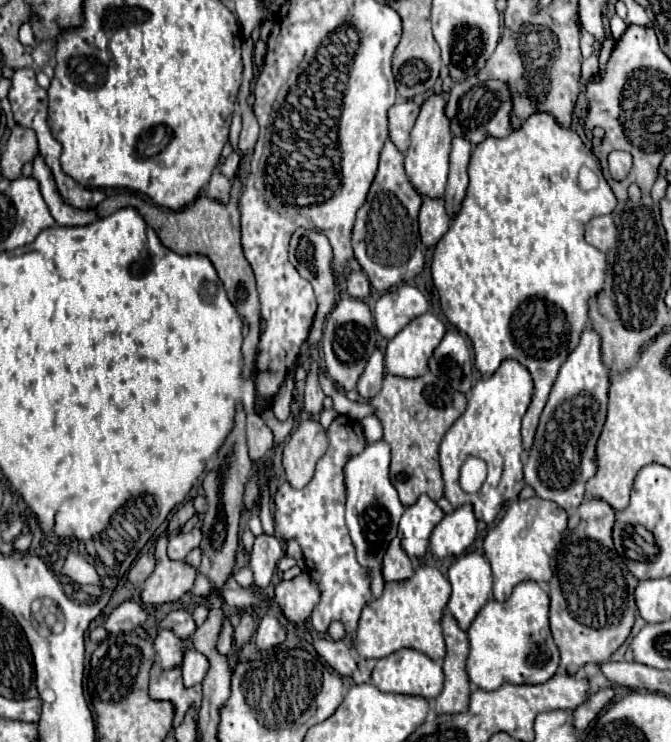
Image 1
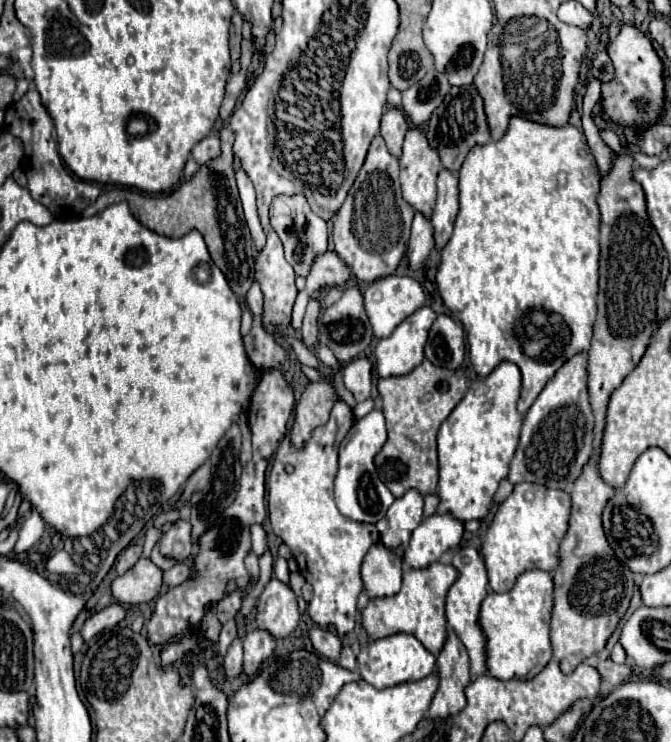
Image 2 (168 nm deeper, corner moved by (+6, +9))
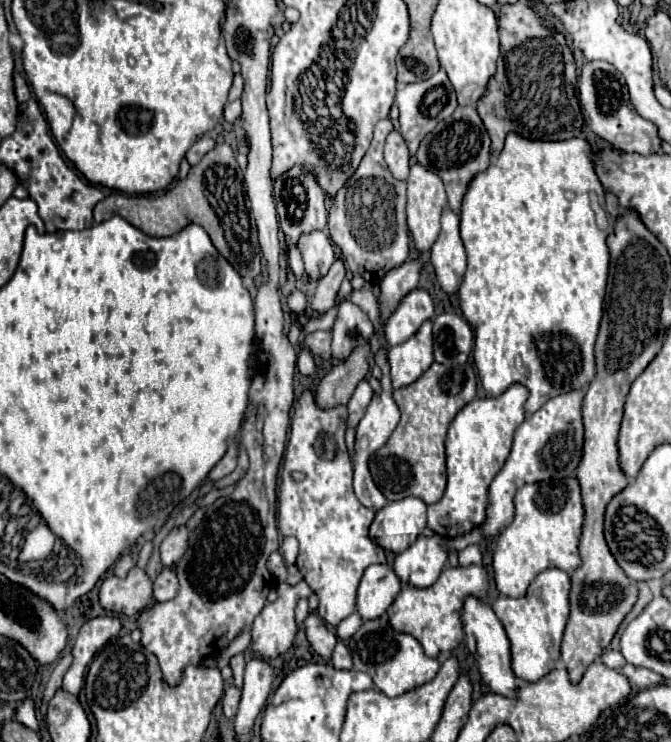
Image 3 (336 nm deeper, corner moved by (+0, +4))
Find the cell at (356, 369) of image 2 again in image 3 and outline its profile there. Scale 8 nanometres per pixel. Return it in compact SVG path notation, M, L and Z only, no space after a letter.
M362 380L356 386L356 392L348 402L348 426L356 426L362 420L362 416L366 414L368 404L372 402L372 396L374 396L372 386L368 384L368 380Z

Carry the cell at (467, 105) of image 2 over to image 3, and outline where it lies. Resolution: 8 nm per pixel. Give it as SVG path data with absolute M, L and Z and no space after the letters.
M458 106L448 122L438 124L420 144L416 158L422 166L436 172L448 194L448 206L454 212L460 212L462 196L468 188L468 182L482 170L490 166L490 136L478 116L476 106Z

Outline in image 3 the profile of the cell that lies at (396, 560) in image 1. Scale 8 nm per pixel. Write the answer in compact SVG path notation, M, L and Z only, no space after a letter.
M372 564L366 568L356 598L356 610L364 620L380 618L400 592L400 578L388 564Z

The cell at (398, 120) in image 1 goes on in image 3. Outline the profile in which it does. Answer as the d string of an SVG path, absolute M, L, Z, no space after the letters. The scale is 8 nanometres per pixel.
M392 130L386 138L386 148L384 148L384 158L386 164L390 168L390 172L394 174L394 178L398 180L406 180L408 178L408 146L402 140L402 134Z

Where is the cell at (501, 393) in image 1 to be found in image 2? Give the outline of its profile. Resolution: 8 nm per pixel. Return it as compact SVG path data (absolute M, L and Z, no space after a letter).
M500 363L488 377L480 377L470 391L464 395L464 399L454 407L454 411L448 415L448 419L442 423L438 431L438 459L440 459L440 483L438 483L438 507L436 513L444 515L450 513L458 521L470 521L470 519L482 519L490 505L492 497L498 489L498 483L508 475L508 467L512 461L512 455L518 445L518 435L522 427L522 415L516 409L518 397L520 397L520 369L514 363Z

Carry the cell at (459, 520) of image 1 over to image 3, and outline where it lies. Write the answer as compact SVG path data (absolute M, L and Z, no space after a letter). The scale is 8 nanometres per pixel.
M440 534L418 536L418 540L394 560L394 572L404 584L426 588L434 584L448 560L448 540Z

